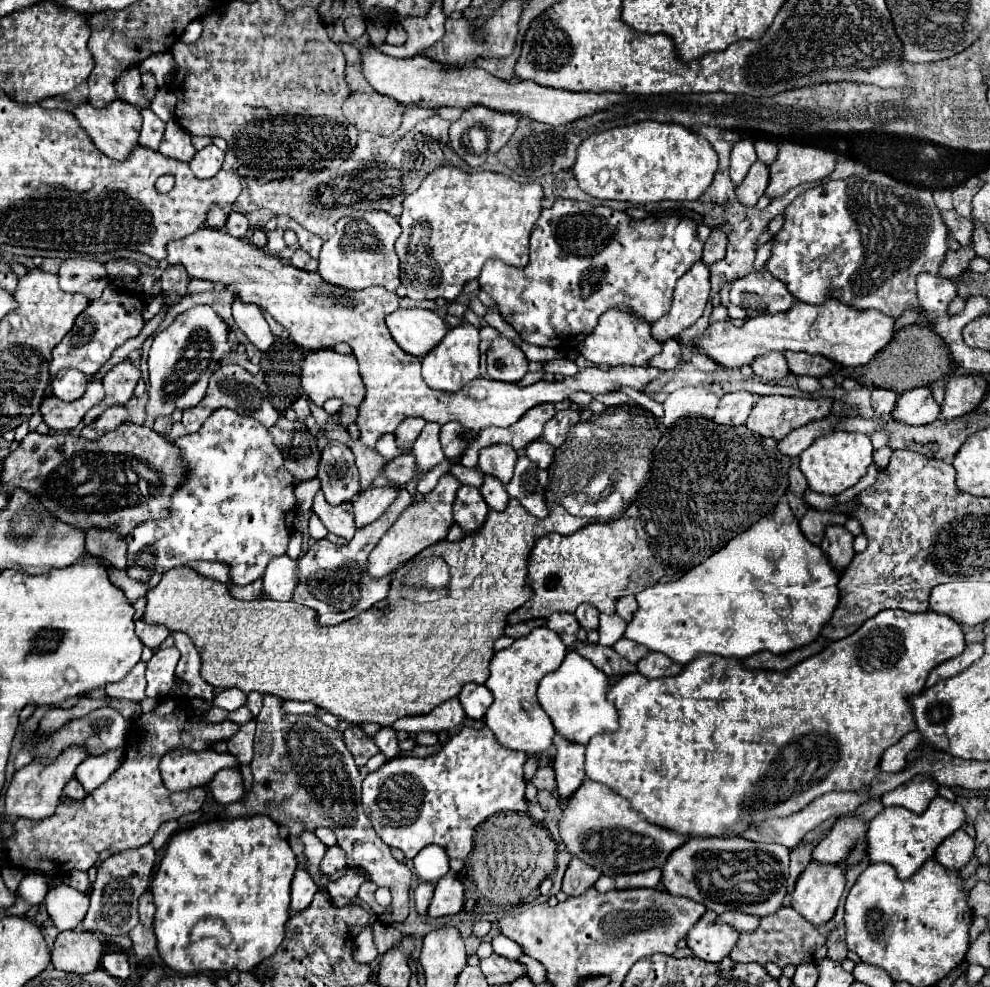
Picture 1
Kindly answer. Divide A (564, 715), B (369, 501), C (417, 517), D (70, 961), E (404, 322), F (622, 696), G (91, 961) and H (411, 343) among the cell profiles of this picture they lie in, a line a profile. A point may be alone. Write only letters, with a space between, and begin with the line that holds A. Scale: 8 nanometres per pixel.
A
B
C
D G
E H
F

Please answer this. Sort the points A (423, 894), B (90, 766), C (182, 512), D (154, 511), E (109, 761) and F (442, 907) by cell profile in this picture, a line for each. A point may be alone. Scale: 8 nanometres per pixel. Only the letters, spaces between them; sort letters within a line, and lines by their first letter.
A
B E
C
D
F

